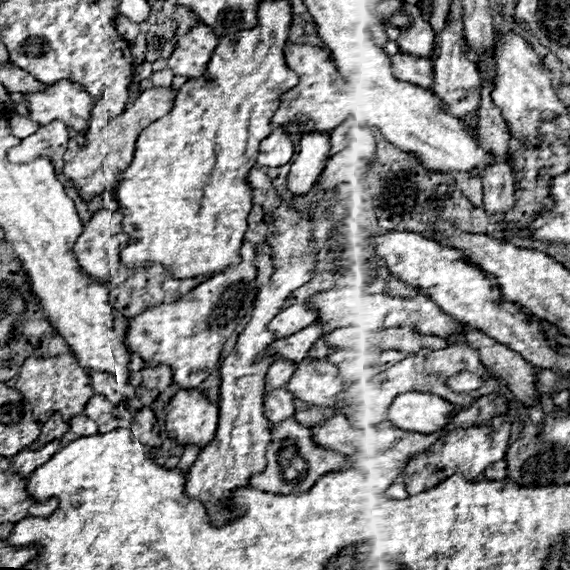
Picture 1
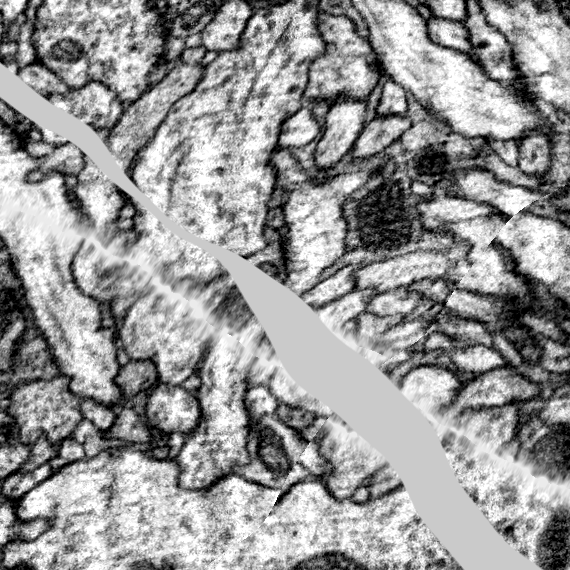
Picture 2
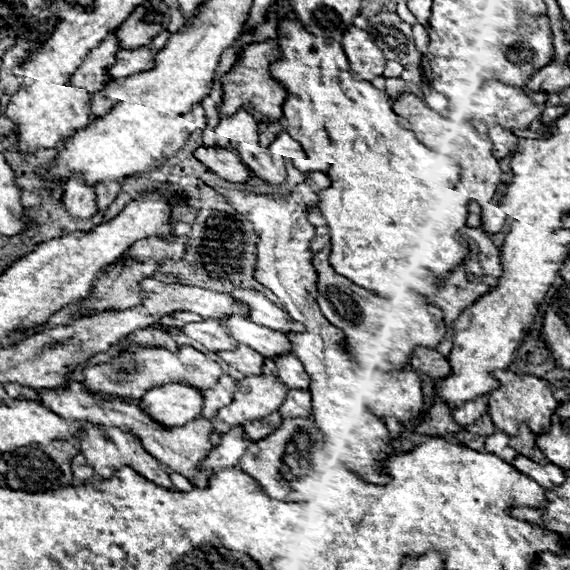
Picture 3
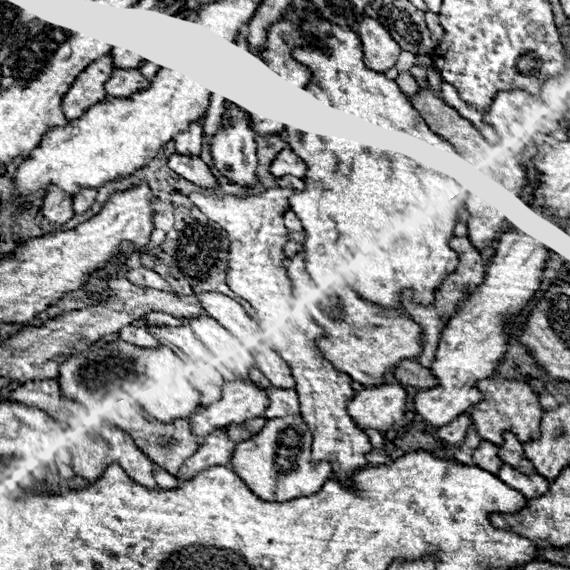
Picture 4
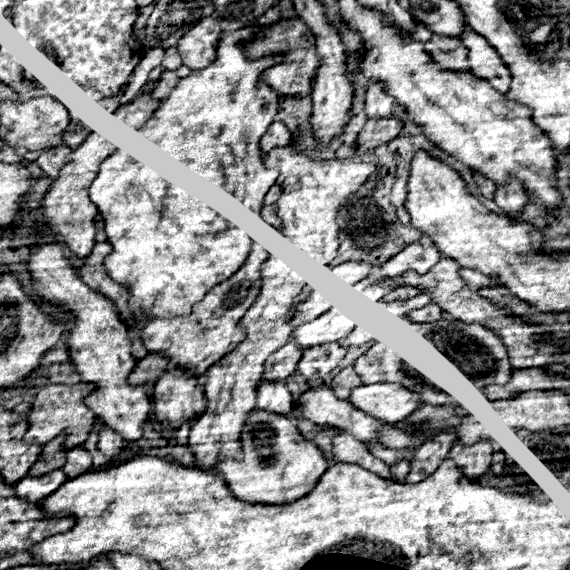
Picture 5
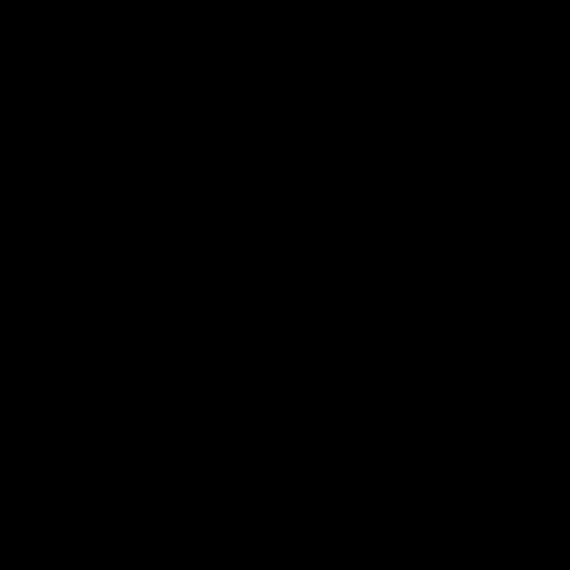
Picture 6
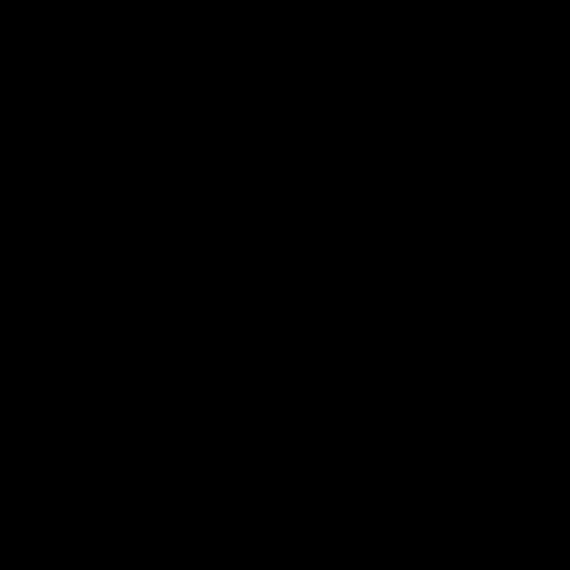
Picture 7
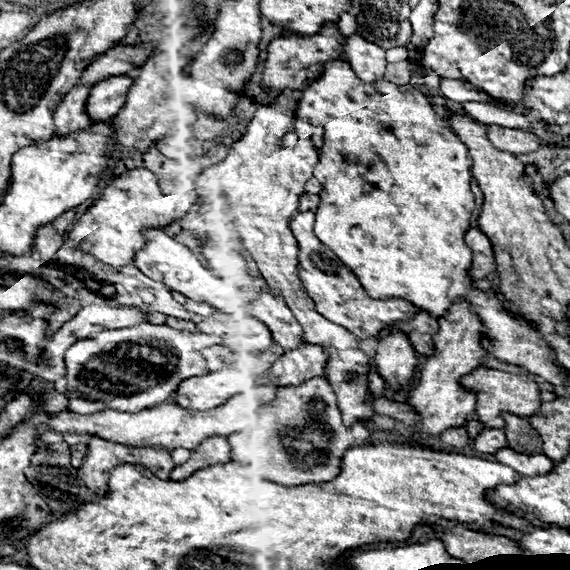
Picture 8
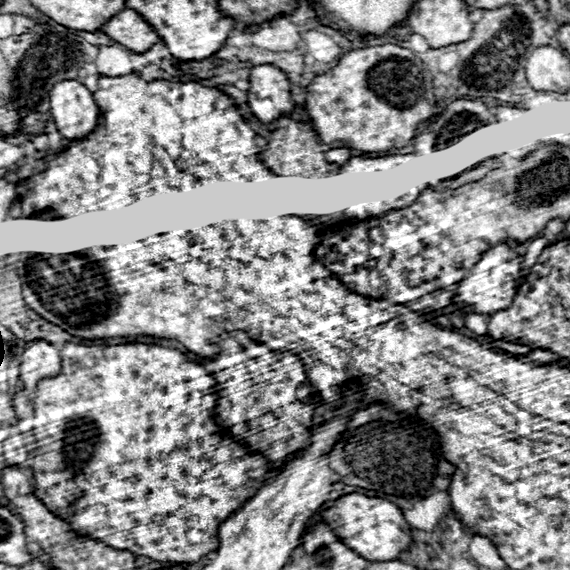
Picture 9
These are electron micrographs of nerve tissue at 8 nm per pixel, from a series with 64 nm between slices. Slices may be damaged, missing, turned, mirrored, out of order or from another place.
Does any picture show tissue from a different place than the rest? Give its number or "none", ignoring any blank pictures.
9

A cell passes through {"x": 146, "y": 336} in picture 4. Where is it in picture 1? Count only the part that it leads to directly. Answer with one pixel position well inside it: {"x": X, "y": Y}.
{"x": 425, "y": 372}

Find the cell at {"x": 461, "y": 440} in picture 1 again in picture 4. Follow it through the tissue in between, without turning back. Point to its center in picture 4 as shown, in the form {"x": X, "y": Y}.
{"x": 90, "y": 459}

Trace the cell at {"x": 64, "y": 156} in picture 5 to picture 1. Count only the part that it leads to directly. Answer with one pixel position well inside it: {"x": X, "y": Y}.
{"x": 51, "y": 140}

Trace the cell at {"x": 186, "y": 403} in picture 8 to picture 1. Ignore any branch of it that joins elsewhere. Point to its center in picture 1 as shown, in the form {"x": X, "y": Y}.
{"x": 425, "y": 413}

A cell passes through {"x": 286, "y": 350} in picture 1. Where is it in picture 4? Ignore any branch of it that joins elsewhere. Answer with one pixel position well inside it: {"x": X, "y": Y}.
{"x": 215, "y": 338}

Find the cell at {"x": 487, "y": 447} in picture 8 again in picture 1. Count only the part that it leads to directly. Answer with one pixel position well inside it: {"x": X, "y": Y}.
{"x": 81, "y": 427}

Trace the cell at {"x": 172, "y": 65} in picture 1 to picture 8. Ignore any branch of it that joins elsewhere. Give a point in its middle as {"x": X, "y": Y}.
{"x": 367, "y": 61}

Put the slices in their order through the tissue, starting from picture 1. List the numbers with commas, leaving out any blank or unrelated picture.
1, 2, 3, 4, 5, 8

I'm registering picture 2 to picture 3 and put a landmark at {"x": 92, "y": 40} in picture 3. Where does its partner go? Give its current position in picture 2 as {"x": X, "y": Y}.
{"x": 493, "y": 17}

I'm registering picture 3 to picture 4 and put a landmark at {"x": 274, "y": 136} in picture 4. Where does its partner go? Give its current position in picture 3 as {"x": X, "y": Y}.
{"x": 275, "y": 120}

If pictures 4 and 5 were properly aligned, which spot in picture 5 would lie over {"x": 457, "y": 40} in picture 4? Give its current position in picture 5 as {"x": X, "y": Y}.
{"x": 117, "y": 36}

